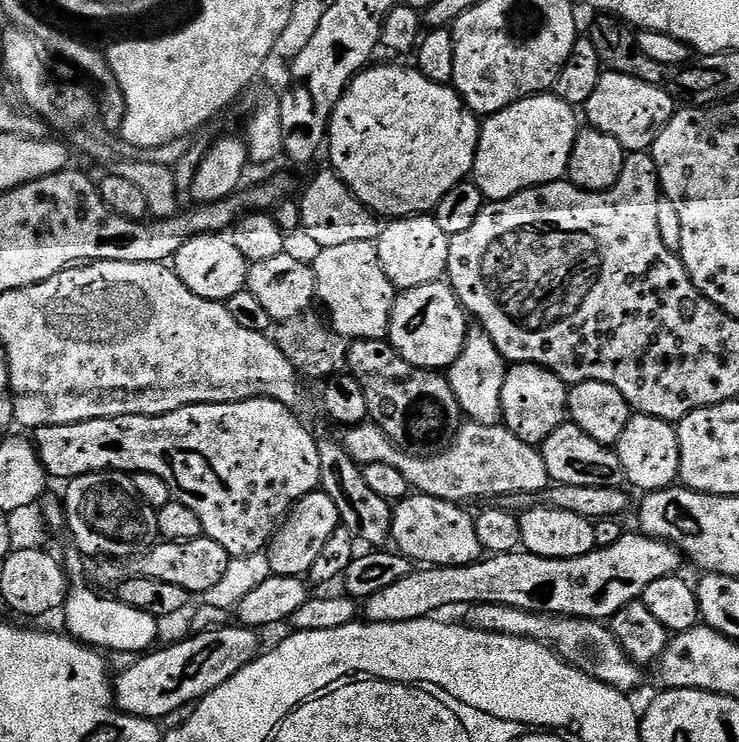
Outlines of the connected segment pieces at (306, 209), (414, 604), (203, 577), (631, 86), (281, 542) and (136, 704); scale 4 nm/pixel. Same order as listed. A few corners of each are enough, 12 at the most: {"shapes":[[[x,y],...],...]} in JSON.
{"shapes":[[[335,171],[299,197],[320,248],[379,240],[382,220]],[[621,535],[569,560],[517,550],[428,566],[369,596],[370,624],[501,604],[608,622],[681,553]],[[207,538],[157,543],[130,560],[104,558],[100,584],[133,576],[203,594],[226,574],[229,555]],[[605,71],[587,123],[648,152],[677,108],[659,84]],[[317,490],[296,501],[266,549],[272,575],[307,577],[338,506]],[[213,627],[141,655],[116,707],[160,722],[261,655],[253,629]]]}

